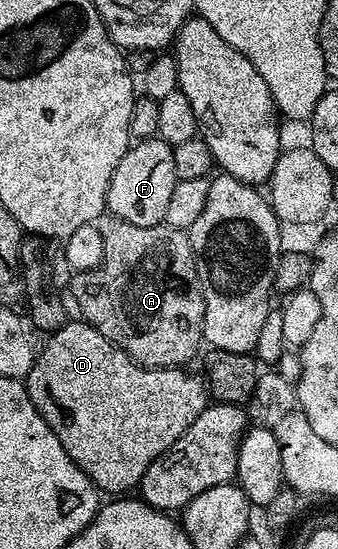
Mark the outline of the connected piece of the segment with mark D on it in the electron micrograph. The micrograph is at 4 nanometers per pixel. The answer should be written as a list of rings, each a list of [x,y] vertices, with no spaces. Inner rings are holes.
[[[82,320],[79,322],[66,321],[65,325],[60,326],[57,330],[52,331],[48,335],[49,338],[45,342],[45,347],[40,347],[39,353],[33,359],[33,368],[31,372],[24,378],[25,391],[31,396],[31,404],[35,404],[35,408],[39,412],[39,416],[43,416],[43,420],[47,420],[47,424],[55,432],[55,436],[59,436],[59,444],[63,444],[63,448],[67,452],[67,456],[71,456],[71,460],[75,460],[75,464],[79,464],[79,468],[83,468],[83,472],[91,479],[93,485],[98,491],[109,493],[109,496],[121,496],[132,488],[140,487],[141,478],[147,472],[147,468],[159,456],[163,456],[163,452],[167,452],[171,448],[171,444],[175,444],[175,440],[179,440],[179,436],[183,436],[183,432],[187,432],[187,428],[191,428],[191,424],[195,424],[195,420],[205,411],[207,405],[207,382],[204,377],[196,378],[193,374],[188,374],[185,368],[146,368],[140,366],[126,350],[120,350],[114,342],[107,340],[107,336],[103,336],[88,322]]]

